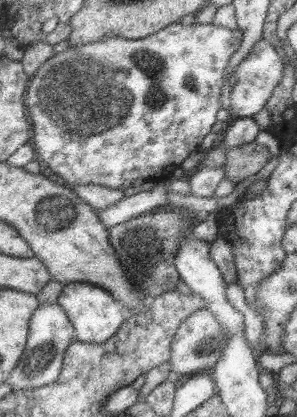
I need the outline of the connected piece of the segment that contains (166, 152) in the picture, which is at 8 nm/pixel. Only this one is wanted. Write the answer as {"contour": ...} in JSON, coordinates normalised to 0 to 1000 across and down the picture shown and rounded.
{"contour":[[[599,53],[485,94],[370,89],[182,129],[104,187],[91,223],[114,305],[104,338],[128,376],[229,444],[343,441],[428,456],[458,429],[569,429],[640,367],[673,360],[687,329],[727,300],[761,161],[818,94],[808,70]]]}

